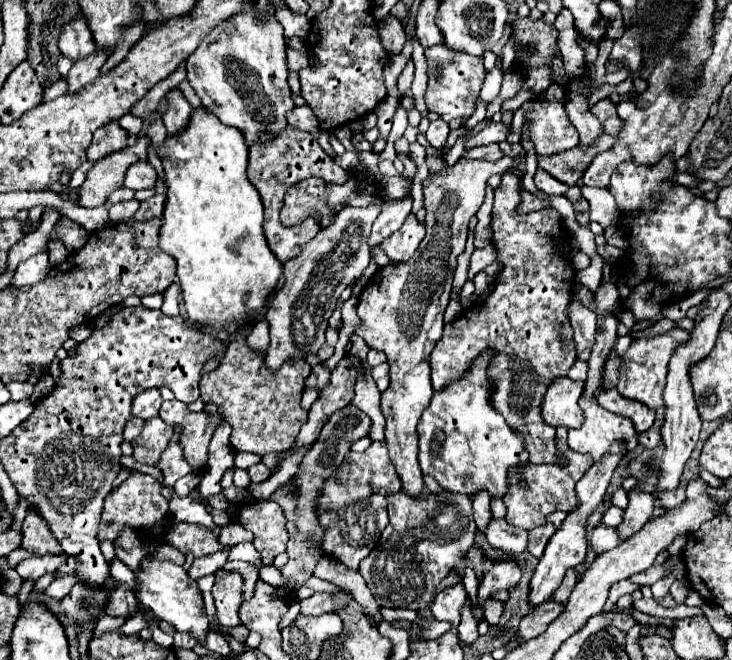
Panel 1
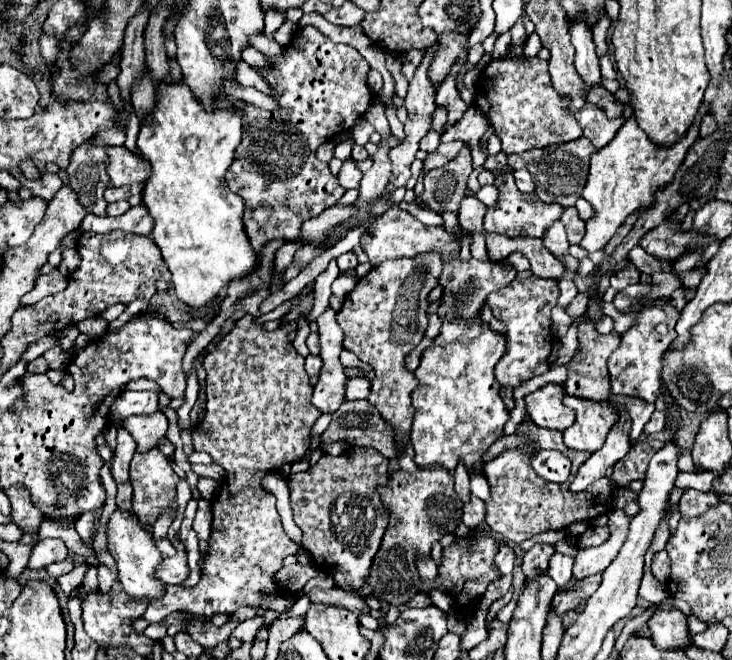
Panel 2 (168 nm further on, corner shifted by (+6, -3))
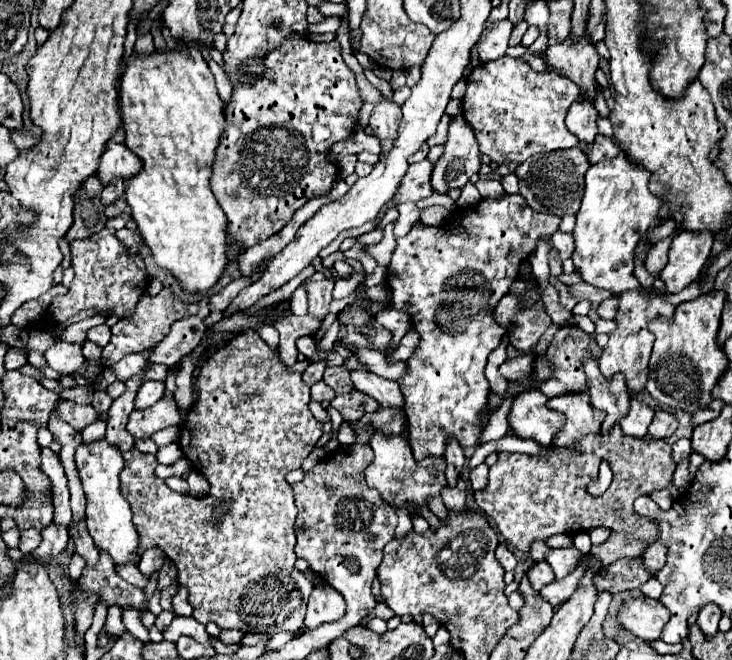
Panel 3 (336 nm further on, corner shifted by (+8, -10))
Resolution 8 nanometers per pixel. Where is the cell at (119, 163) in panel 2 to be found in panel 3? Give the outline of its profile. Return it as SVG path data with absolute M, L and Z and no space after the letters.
M116 139L106 143L106 151L100 157L98 167L98 179L102 185L112 183L114 179L130 179L130 175L136 175L142 171L142 161L128 151L128 147Z

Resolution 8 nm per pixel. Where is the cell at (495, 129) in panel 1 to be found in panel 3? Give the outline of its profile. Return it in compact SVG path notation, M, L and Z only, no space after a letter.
M424 159L420 163L410 165L408 173L404 175L394 201L396 203L404 203L404 201L418 201L422 197L432 195L432 187L430 187L430 173L432 173L432 161Z

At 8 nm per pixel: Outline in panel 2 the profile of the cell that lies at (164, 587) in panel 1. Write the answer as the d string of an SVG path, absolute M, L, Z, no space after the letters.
M116 508L114 514L108 520L106 536L108 536L108 552L116 560L118 580L122 582L124 590L134 598L148 598L148 600L160 598L164 594L164 584L154 578L154 570L156 570L158 562L162 560L162 554L154 546L154 540L150 536L150 532L142 528L140 520L134 518L130 512L126 512L122 508Z

